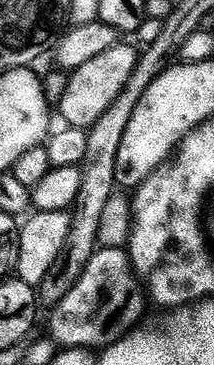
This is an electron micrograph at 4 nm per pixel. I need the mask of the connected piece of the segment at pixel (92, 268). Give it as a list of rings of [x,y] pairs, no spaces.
[[[99,248],[73,290],[51,312],[53,315],[50,319],[49,336],[59,346],[65,348],[87,347],[89,349],[97,349],[96,347],[106,349],[123,339],[127,331],[133,330],[141,322],[142,315],[140,285],[132,271],[132,266],[134,266],[133,262],[123,248]]]

